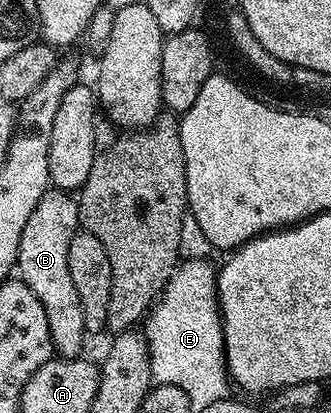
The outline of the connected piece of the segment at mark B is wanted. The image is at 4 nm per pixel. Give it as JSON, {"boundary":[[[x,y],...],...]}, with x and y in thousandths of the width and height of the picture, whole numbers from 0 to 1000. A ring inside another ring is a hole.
{"boundary":[[[163,453],[145,458],[136,472],[124,472],[124,492],[112,492],[112,501],[100,508],[100,521],[88,521],[88,540],[76,540],[76,559],[63,559],[63,598],[57,600],[57,637],[51,644],[54,678],[69,680],[88,695],[88,705],[100,705],[100,714],[112,714],[112,724],[124,724],[124,743],[136,743],[136,772],[148,772],[148,811],[154,828],[166,833],[166,850],[178,864],[236,864],[254,852],[251,823],[269,816],[263,794],[257,792],[257,753],[245,753],[245,724],[233,717],[233,695],[221,695],[221,676],[208,666],[208,588],[221,588],[221,569],[242,552],[239,533],[239,492],[236,484],[205,460],[169,458]]]}

